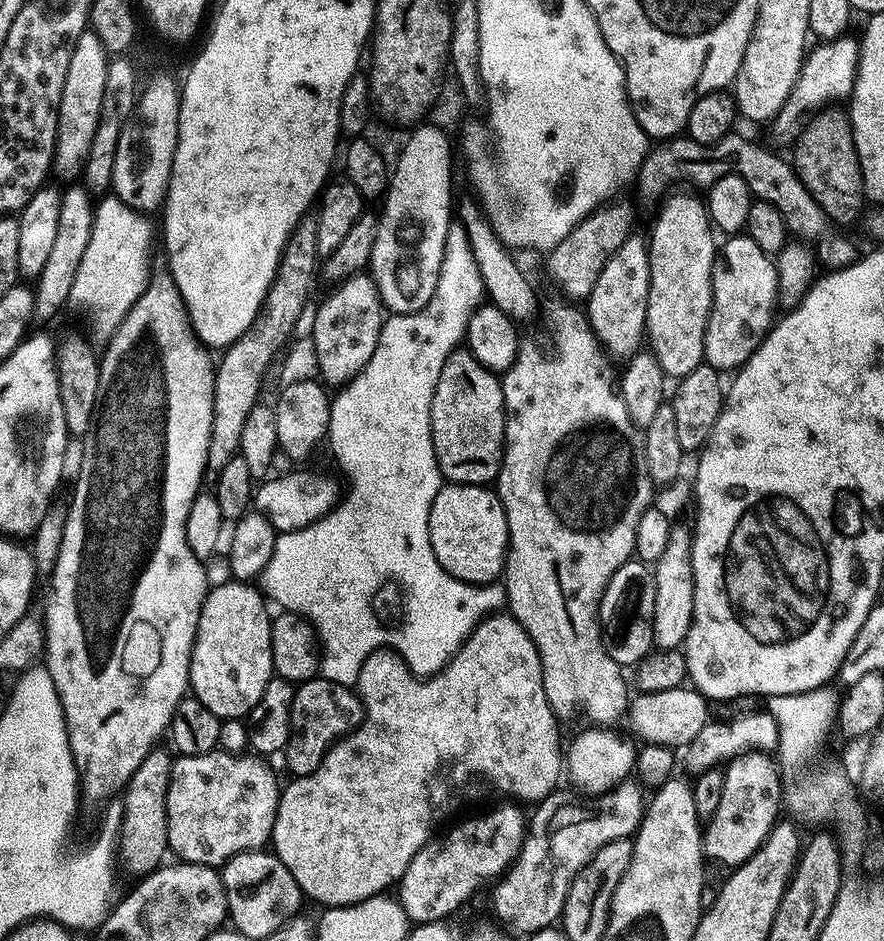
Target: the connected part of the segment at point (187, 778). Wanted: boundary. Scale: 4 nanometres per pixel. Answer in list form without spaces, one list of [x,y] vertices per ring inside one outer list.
[[[213,750],[200,756],[177,755],[172,765],[172,777],[166,794],[166,818],[168,819],[168,847],[174,853],[177,852],[179,859],[186,864],[210,864],[223,866],[228,863],[232,856],[240,852],[255,852],[263,849],[272,839],[272,827],[276,821],[276,811],[280,805],[280,794],[282,791],[281,781],[276,781],[276,776],[264,764],[265,761],[256,754],[237,754],[223,750]]]

